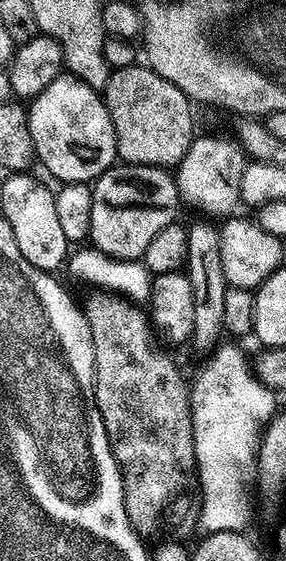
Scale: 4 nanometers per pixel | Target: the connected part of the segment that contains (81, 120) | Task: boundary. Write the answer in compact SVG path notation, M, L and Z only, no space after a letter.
M62 75L57 77L51 83L47 83L47 87L37 97L32 98L31 104L28 106L29 126L31 127L31 139L33 140L33 152L39 165L42 165L47 172L53 177L58 177L58 182L68 183L71 181L84 181L92 183L98 177L102 177L107 170L114 168L115 162L118 160L117 140L115 139L115 127L111 123L111 115L105 106L105 98L94 86L88 85L80 81L78 77L72 75Z

